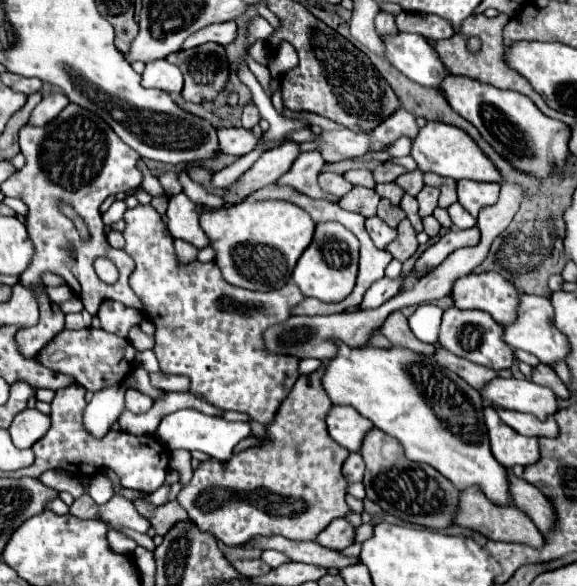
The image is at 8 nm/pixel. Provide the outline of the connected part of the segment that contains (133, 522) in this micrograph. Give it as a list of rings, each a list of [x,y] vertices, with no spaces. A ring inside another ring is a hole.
[[[110,469],[102,471],[102,475],[106,475],[112,481],[112,485],[114,485],[114,497],[106,505],[100,505],[100,517],[104,521],[108,521],[110,525],[130,527],[130,529],[136,529],[140,533],[146,533],[150,529],[150,521],[146,521],[136,511],[134,503],[120,493],[122,491],[122,485],[118,481],[118,475],[116,473],[110,473]]]

